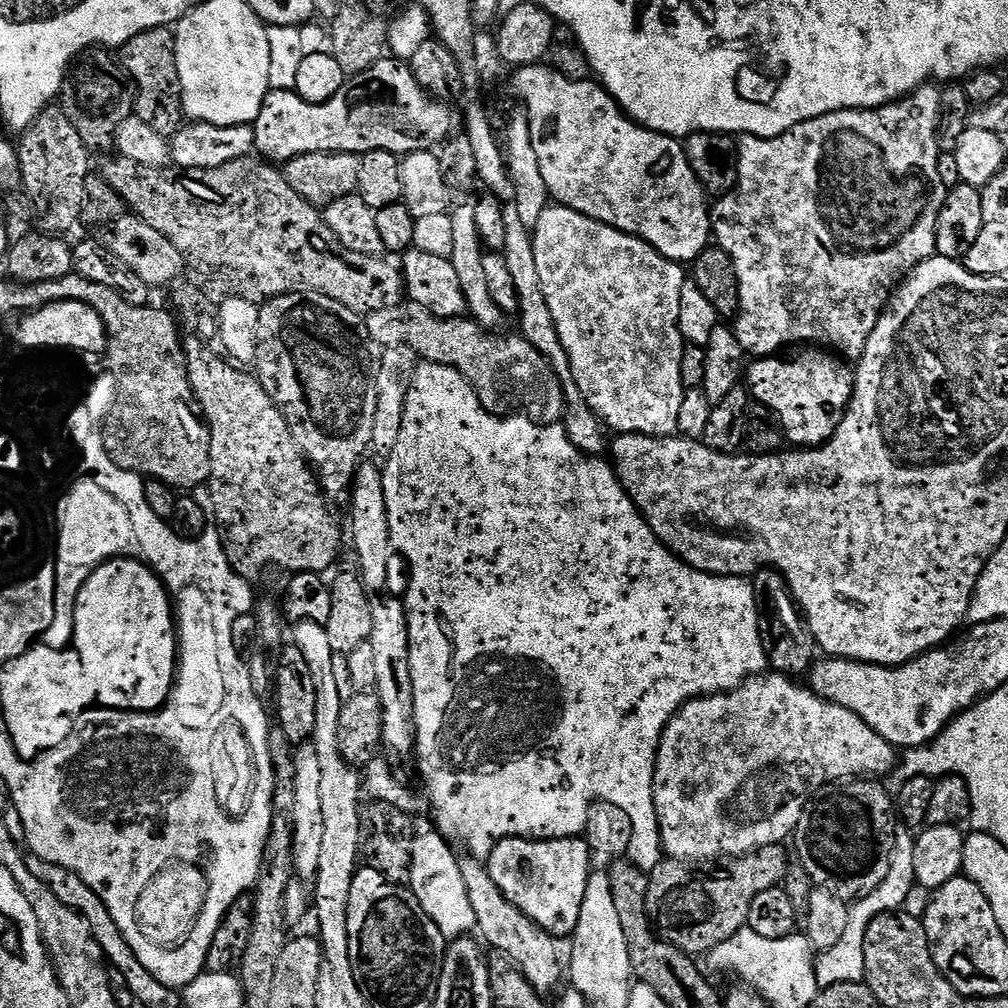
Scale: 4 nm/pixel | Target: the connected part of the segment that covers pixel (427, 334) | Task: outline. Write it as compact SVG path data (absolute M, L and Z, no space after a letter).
M402 302L398 306L390 306L386 310L369 312L366 323L370 330L370 338L385 349L390 346L410 346L420 355L421 361L430 364L441 364L458 370L472 383L472 389L478 394L478 402L490 414L495 416L524 416L535 424L558 424L564 418L564 388L552 368L552 363L534 348L526 337L519 334L513 336L496 336L495 331L485 330L471 318L447 320L435 317L428 309L411 302Z

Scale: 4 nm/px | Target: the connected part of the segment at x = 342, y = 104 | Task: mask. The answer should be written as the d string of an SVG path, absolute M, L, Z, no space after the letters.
M385 58L374 62L370 70L345 79L344 84L330 98L321 104L307 104L292 90L272 90L264 99L258 118L254 121L256 129L255 151L272 162L287 162L296 156L311 152L349 152L363 154L374 150L386 150L397 154L427 152L443 145L453 135L452 112L447 103L433 98L414 78L411 67L405 61Z

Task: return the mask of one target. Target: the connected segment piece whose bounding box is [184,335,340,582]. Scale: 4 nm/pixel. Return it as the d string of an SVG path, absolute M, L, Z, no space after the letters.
M189 335L184 340L192 399L208 426L210 438L210 470L206 485L206 491L212 495L210 512L215 527L220 529L224 553L230 566L249 582L256 582L267 568L281 568L287 574L327 573L340 548L340 524L328 509L330 501L324 495L312 465L300 452L300 447L290 434L286 418L280 413L280 407L272 401L270 394L266 394L259 379L252 374L247 376L244 373L247 371L233 366L223 355L215 356L208 348L211 347L198 336Z

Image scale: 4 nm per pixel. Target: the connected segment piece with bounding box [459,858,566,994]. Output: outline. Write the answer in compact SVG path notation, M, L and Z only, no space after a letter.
M464 858L459 863L462 882L466 882L466 894L470 897L470 906L474 906L476 932L482 937L483 943L489 949L496 949L502 954L506 954L506 958L510 958L510 962L514 962L514 966L518 966L522 970L522 974L526 974L526 982L530 982L530 986L534 986L534 990L538 990L542 994L554 991L560 984L560 975L563 977L566 972L562 956L560 960L560 952L556 949L557 937L542 930L530 918L526 918L526 914L522 914L522 910L518 910L518 906L514 906L514 902L510 902L506 898L506 894L502 894L502 890L498 890L498 886L494 886L494 878L490 878L487 867L481 861Z

